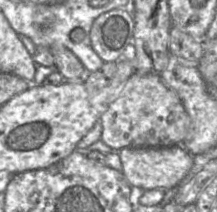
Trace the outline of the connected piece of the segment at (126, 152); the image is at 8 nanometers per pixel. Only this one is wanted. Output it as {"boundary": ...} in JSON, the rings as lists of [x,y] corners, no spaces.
{"boundary":[[[182,145],[169,147],[125,147],[119,153],[125,178],[132,188],[150,190],[176,187],[189,173],[193,166],[193,155]]]}

